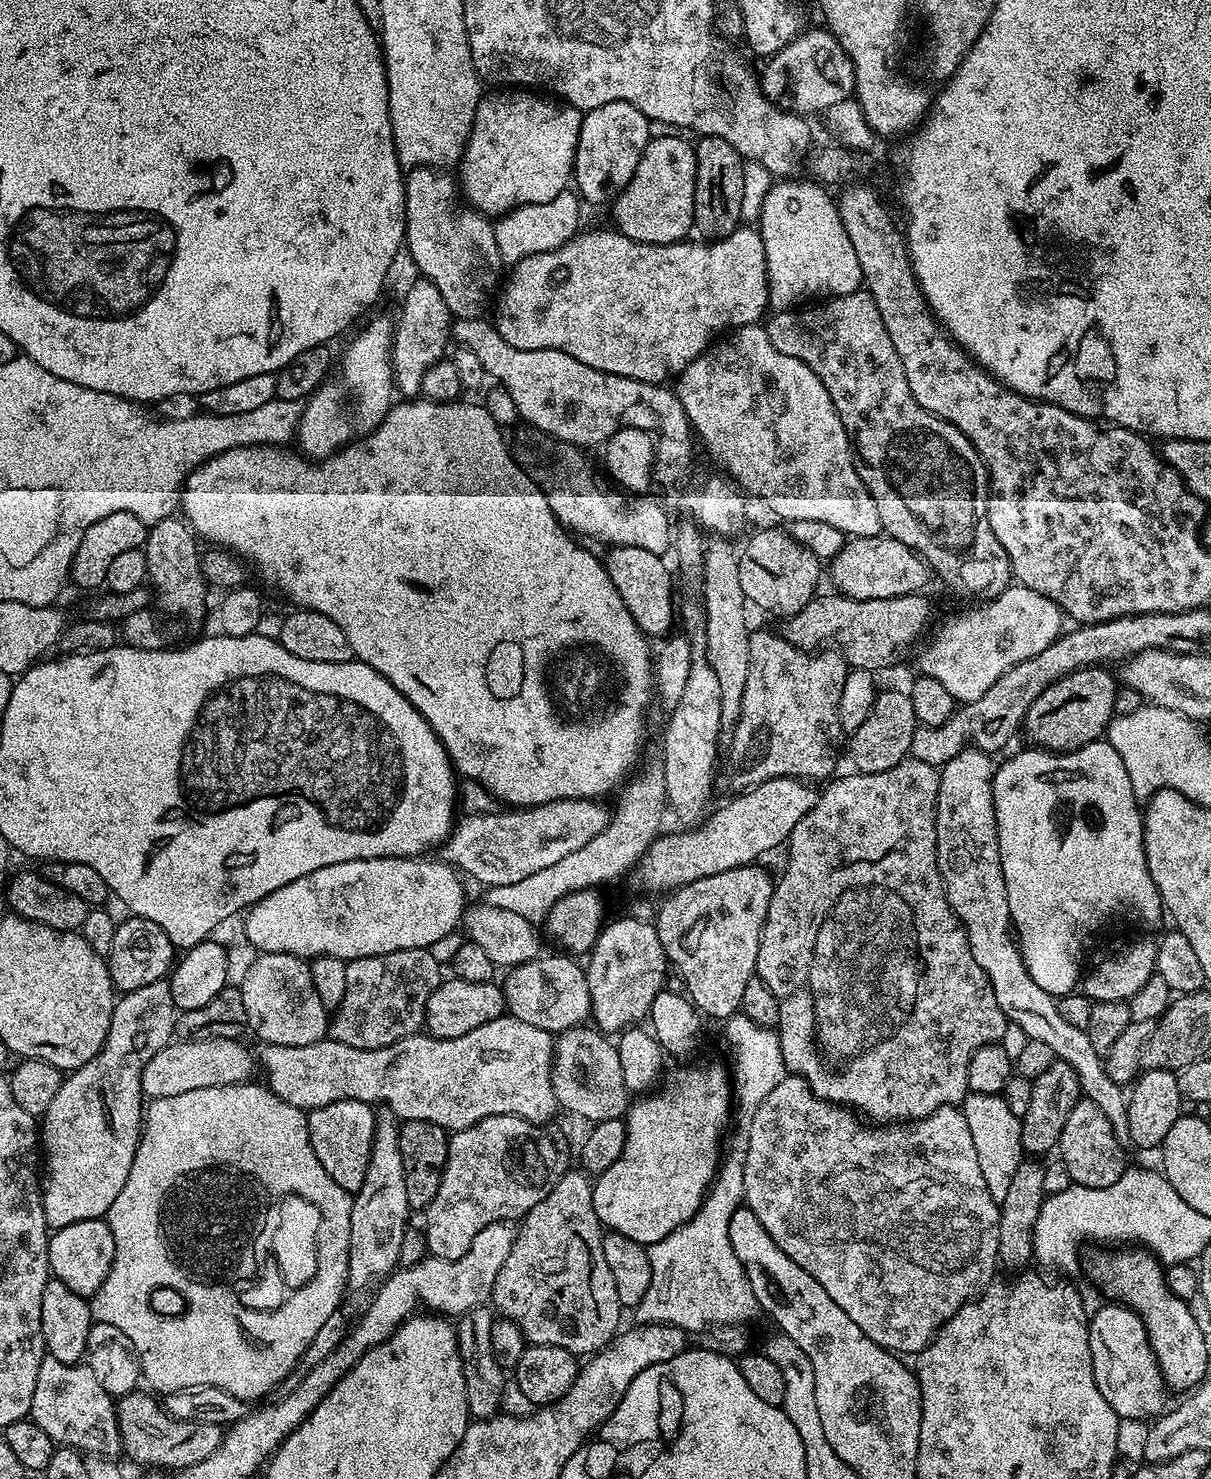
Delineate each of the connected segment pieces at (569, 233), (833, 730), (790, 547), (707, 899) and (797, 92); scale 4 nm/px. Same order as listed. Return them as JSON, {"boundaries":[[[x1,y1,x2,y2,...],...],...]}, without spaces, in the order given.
{"boundaries":[[[566,190,550,202,520,205,499,217,493,228,501,261,511,266,530,254,544,253,564,245,581,227,580,204,579,195]],[[752,630,749,631,748,636,750,646,749,673,746,676,745,690,742,693,741,716,738,718,737,728,732,731,733,744,730,758,732,758,733,766,736,767,732,772,733,786,736,787,736,790,747,790,755,784,761,784,763,780,782,778,783,776,795,776,796,779,805,782,817,782,816,780,824,779,824,781,827,781,833,775,831,772,835,770,840,756,842,760,842,745,846,740,846,733,839,724,839,698,842,695,842,688,850,671,848,661,835,650,804,652,801,648,795,648,790,642,786,642,786,638,779,631,756,632,756,630]],[[785,529,758,531,739,553,739,579,746,600,778,620,785,620,802,609,817,593,821,561,798,543]],[[744,864,741,868,726,870,722,874,710,874,710,878,698,878,698,882,690,882,684,888,675,889,665,899,669,900,661,906,660,913,654,917,668,963,675,971,677,968,684,979,683,991,705,1017,713,1016,717,1022,723,1022,741,1011,746,984,756,975,760,935,770,910,774,887,773,877,768,877,767,870,760,867]],[[824,26,812,28,809,32,801,31,785,48,767,57,765,64,768,65,764,68,764,76,762,72,764,95,785,112,824,114,830,106,853,99,856,91,852,59,835,34]]]}

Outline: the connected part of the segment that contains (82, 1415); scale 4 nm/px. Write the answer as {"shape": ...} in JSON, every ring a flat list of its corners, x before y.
{"shape":[[45,1355,42,1366,38,1366,38,1382,34,1382,30,1419,50,1434,53,1445,71,1446,81,1453,105,1458,121,1455,116,1400,95,1381,87,1363,67,1364]]}

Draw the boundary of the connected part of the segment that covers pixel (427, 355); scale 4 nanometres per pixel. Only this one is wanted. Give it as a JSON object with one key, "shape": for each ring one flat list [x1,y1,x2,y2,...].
{"shape":[[416,278,416,281,405,290,404,301,400,304,400,317,395,317,392,333,394,388,399,395,401,392,401,397,419,397,422,374,426,374,426,370,434,362,445,359,449,351,453,319,451,310,442,299,442,294,438,294,438,288,429,280]]}

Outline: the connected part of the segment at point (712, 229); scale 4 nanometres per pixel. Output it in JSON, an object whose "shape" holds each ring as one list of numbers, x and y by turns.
{"shape":[[702,136,695,141,696,177,694,178,695,231,701,232,705,241,725,240,735,229,741,227,742,194,746,187,744,175,745,159,726,142,726,138]]}

